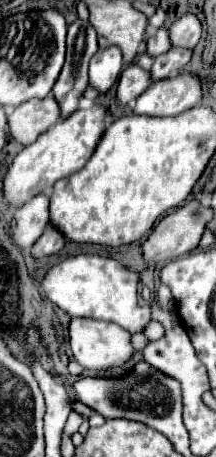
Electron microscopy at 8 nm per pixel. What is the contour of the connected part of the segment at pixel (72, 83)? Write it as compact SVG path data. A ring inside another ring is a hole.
M77 19L69 25L67 59L63 71L59 73L59 79L55 81L55 87L51 89L55 101L59 103L61 119L79 109L79 101L89 87L87 65L97 49L97 33L89 21Z

